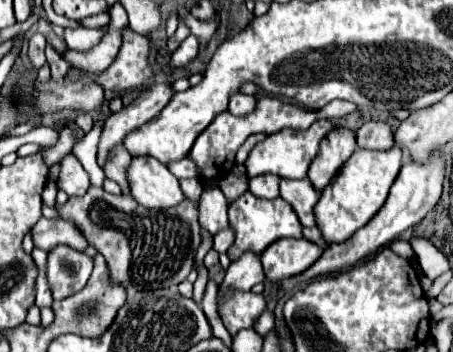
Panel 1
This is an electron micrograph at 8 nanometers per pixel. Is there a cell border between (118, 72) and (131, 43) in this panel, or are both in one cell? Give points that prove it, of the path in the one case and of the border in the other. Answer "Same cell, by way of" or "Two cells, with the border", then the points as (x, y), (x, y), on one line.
Same cell, by way of (125, 58)

